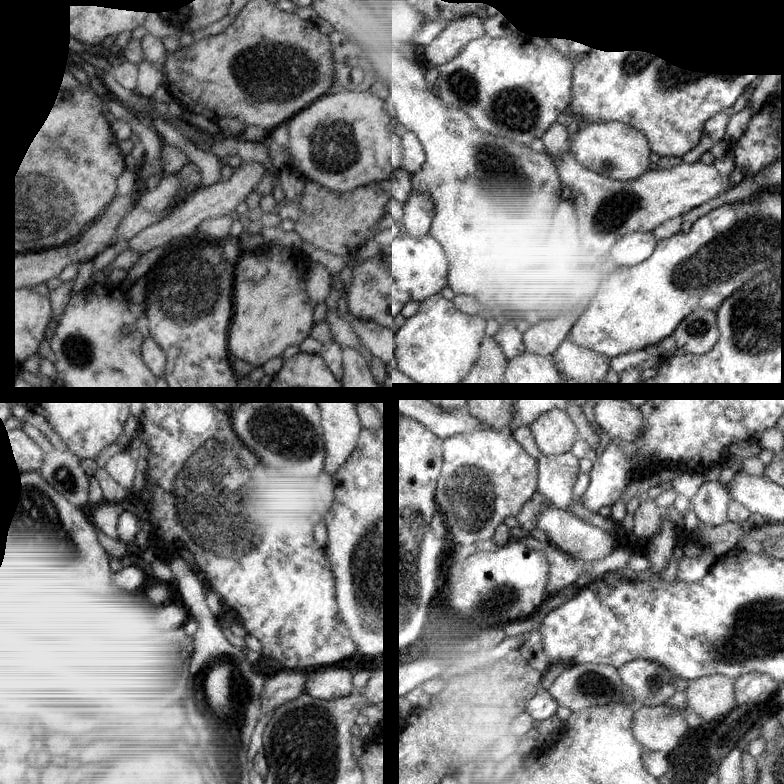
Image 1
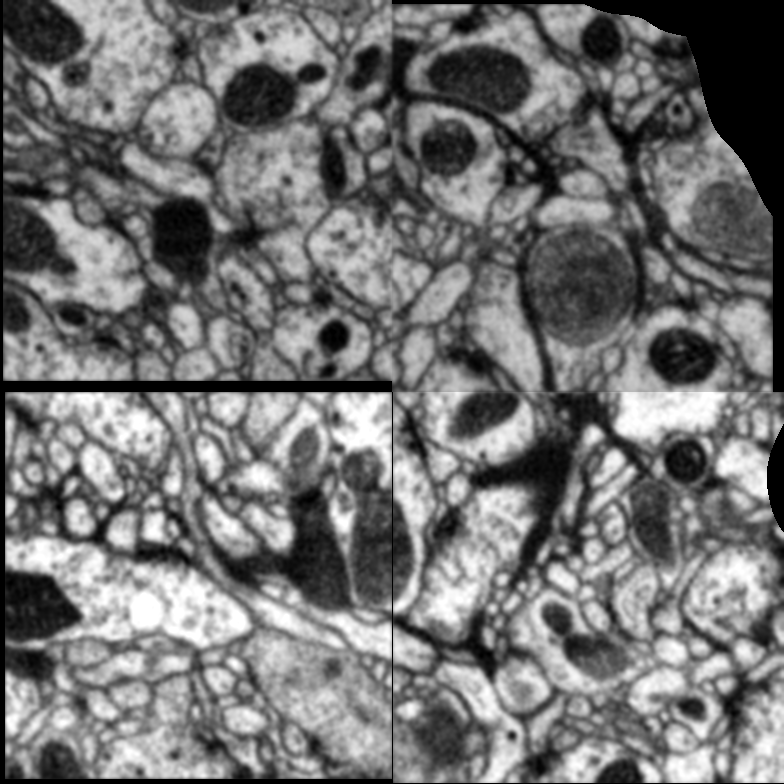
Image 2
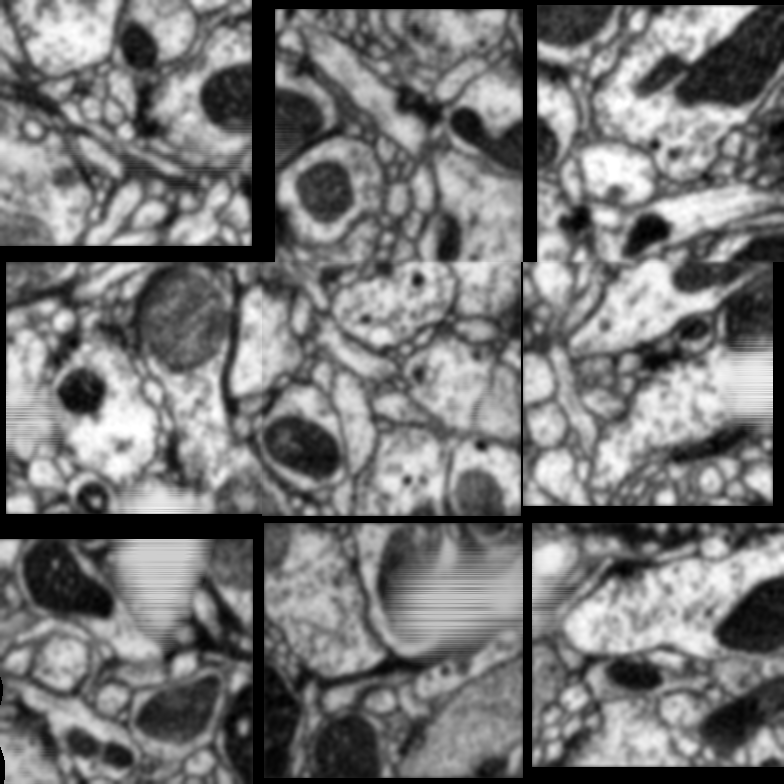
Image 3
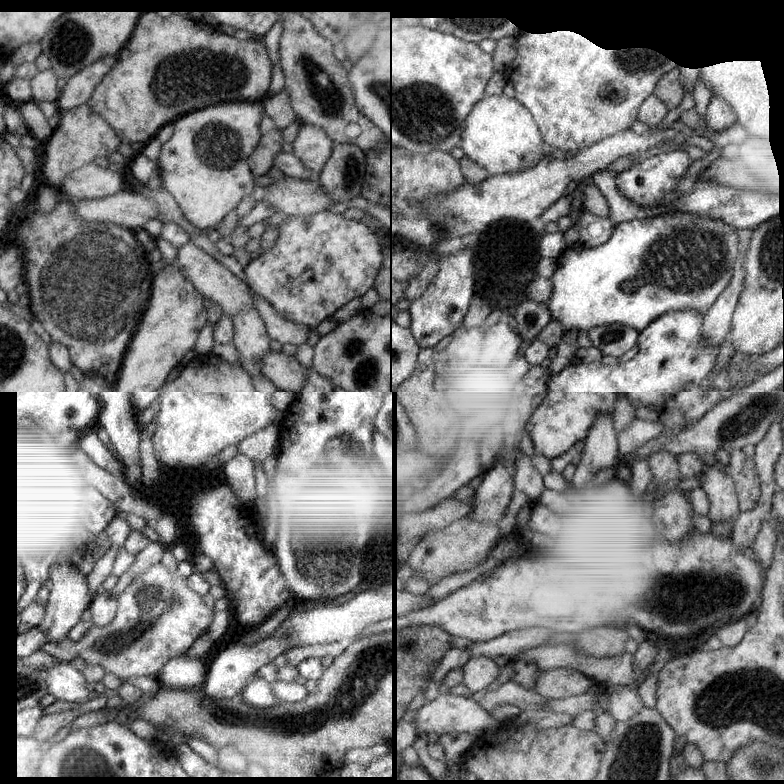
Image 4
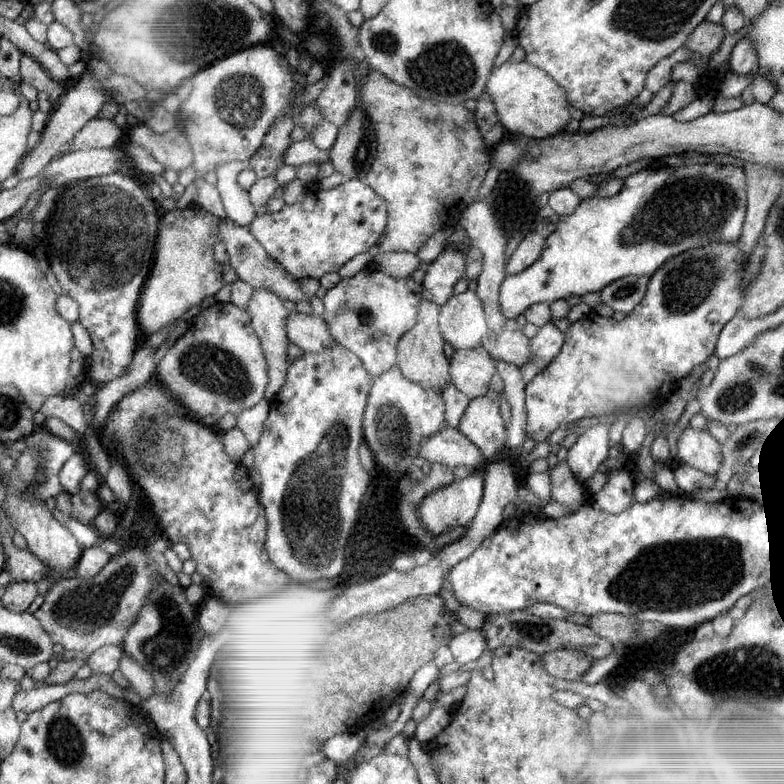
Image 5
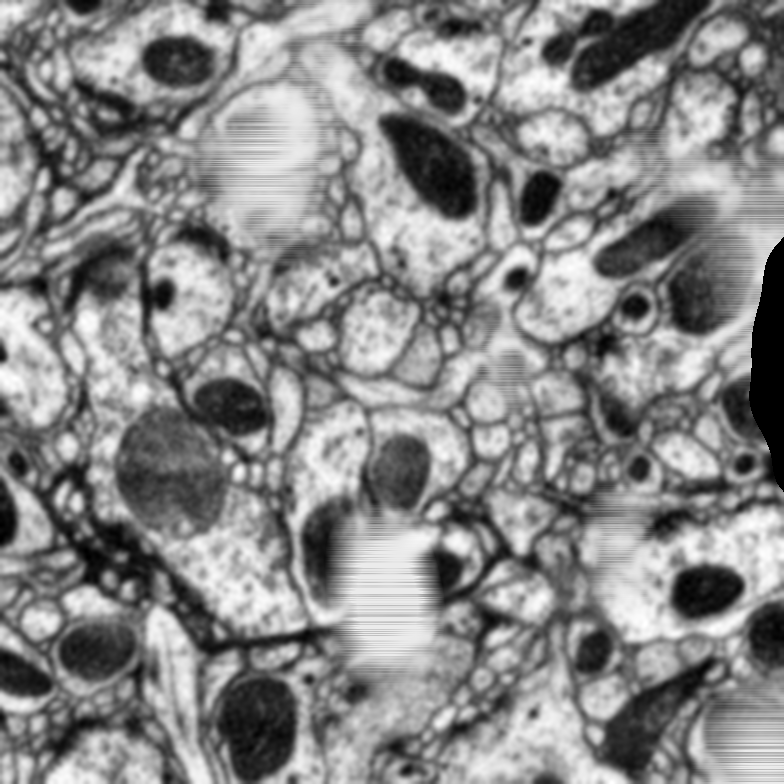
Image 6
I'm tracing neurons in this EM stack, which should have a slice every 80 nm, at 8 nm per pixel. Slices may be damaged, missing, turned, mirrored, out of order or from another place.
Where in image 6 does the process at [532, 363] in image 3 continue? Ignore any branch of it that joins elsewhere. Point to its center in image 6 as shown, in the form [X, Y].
[458, 372]

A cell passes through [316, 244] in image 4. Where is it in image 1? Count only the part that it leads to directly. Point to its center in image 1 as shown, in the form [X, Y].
[391, 289]

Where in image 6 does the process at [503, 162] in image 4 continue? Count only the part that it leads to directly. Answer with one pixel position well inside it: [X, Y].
[555, 138]

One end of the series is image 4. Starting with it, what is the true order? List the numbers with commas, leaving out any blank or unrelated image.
4, 2, 5, 3, 1, 6

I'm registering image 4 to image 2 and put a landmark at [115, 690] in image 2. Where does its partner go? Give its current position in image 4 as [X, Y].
[583, 681]

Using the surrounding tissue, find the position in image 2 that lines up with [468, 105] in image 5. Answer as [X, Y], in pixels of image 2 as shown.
[230, 132]

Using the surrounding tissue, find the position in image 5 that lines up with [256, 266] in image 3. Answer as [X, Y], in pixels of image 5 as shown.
[177, 189]

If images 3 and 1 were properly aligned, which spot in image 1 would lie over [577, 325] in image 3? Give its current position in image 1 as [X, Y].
[578, 318]

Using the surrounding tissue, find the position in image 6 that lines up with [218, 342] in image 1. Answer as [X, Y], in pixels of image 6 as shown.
[137, 335]

